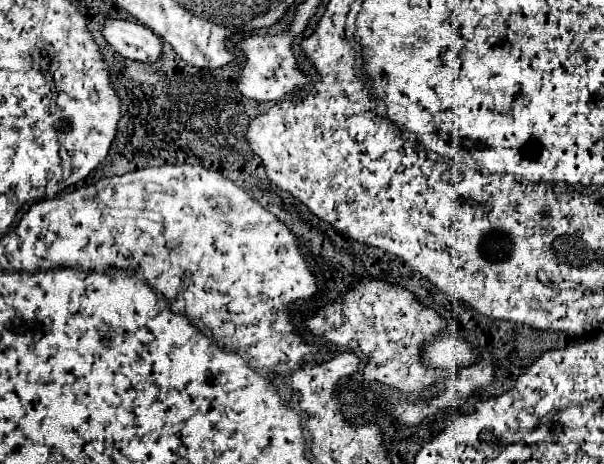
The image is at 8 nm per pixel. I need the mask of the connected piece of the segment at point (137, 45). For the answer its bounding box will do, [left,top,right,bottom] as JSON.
[103,18,163,62]

